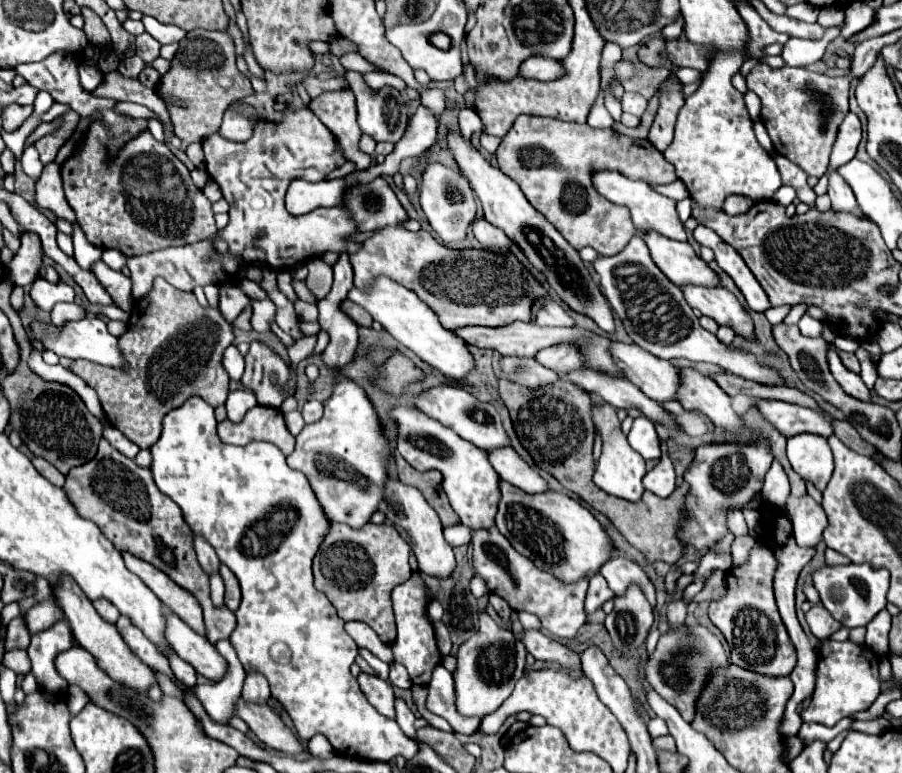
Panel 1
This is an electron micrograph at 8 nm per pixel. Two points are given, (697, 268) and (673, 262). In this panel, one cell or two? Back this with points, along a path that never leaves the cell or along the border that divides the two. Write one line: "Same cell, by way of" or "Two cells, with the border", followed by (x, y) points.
Same cell, by way of (685, 262)

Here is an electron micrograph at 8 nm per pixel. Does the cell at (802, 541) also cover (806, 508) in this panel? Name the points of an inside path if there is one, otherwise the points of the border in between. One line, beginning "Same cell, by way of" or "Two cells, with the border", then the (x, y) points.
Same cell, by way of (802, 525)

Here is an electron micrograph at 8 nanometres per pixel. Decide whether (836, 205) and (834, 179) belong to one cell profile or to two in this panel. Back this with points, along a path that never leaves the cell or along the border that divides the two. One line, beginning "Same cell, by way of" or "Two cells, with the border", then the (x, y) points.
Same cell, by way of (840, 201)

